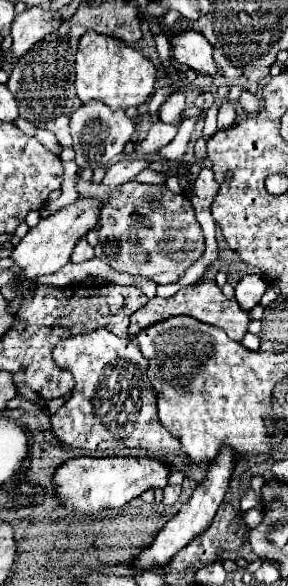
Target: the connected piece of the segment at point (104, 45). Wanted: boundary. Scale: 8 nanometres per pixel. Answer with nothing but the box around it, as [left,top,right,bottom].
[75,32,157,108]

